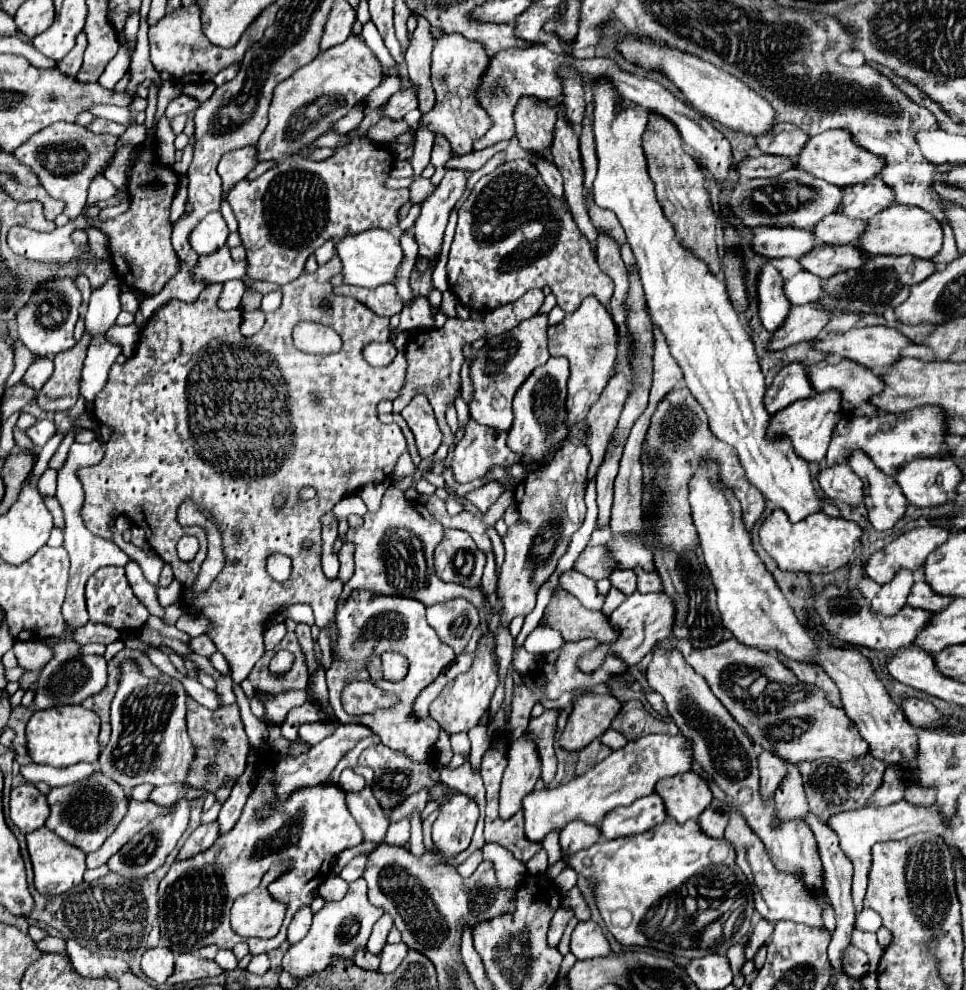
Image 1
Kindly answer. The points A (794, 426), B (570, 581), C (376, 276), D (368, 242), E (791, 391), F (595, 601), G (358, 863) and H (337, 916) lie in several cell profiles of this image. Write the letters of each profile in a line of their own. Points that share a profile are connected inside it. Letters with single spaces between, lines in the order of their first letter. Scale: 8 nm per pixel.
A
B F
C D
E
G
H

